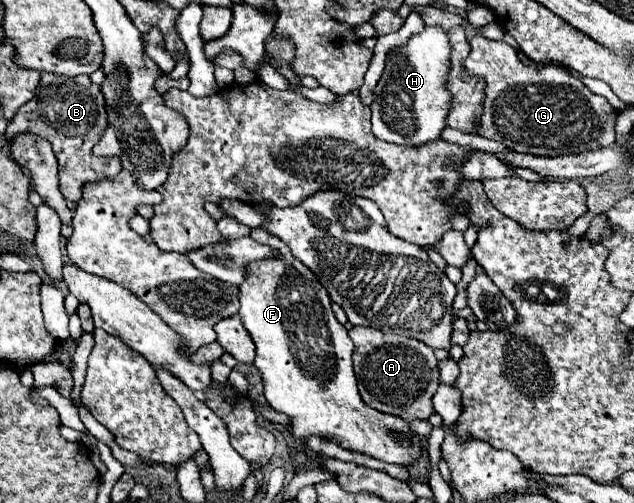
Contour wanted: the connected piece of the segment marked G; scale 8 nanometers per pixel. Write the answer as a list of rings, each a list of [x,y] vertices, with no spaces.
[[[475,36],[469,40],[471,54],[465,60],[465,68],[473,76],[483,76],[487,82],[485,88],[485,110],[479,118],[481,128],[477,130],[481,136],[503,142],[515,152],[535,154],[535,156],[561,156],[575,154],[585,150],[599,150],[615,142],[615,120],[617,110],[609,104],[607,98],[593,94],[579,78],[567,74],[559,66],[547,68],[531,68],[519,62],[517,52],[507,42],[489,40],[483,36]]]

